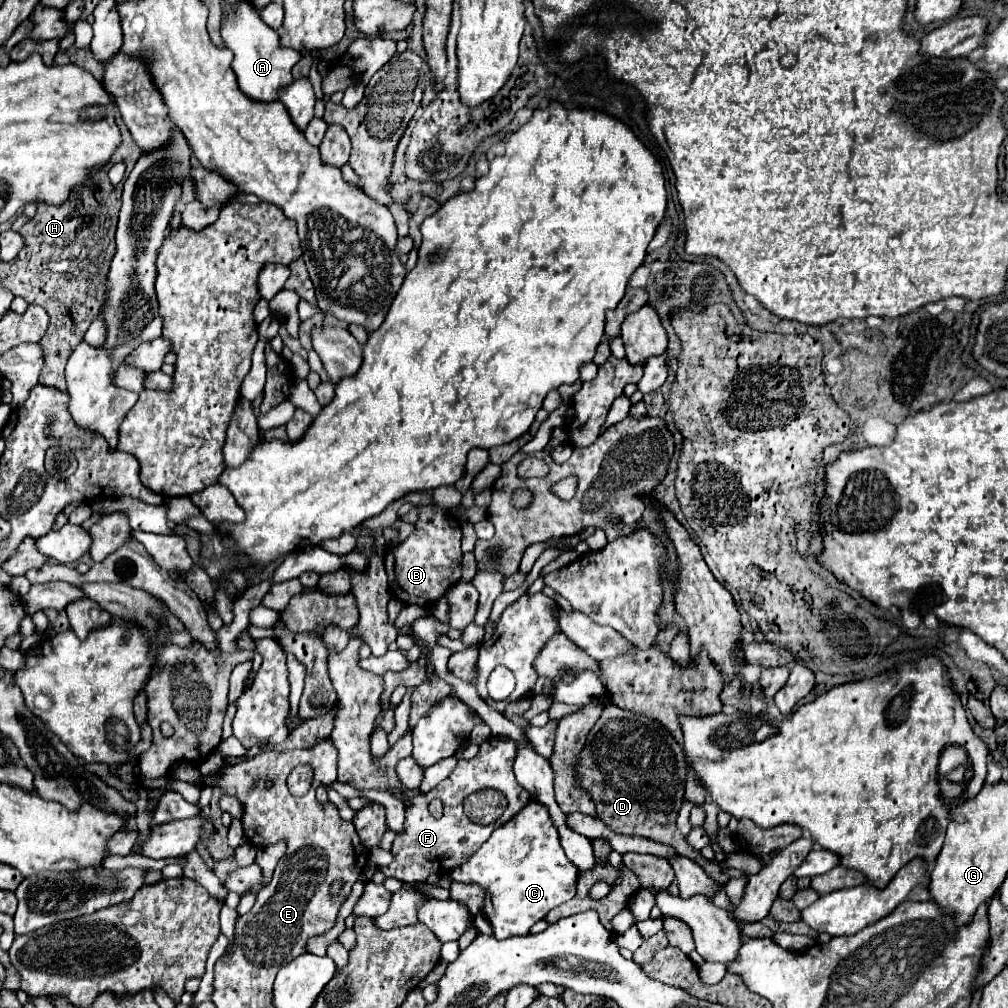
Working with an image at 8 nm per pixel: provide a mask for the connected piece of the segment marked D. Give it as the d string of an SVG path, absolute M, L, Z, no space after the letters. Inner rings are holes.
M606 704L602 716L590 732L588 744L582 750L578 778L594 798L600 820L610 830L618 834L638 834L648 840L668 844L678 854L698 862L704 872L714 876L720 884L730 880L726 870L716 860L704 858L676 828L686 784L686 762L682 746L660 722L622 710L614 704Z

